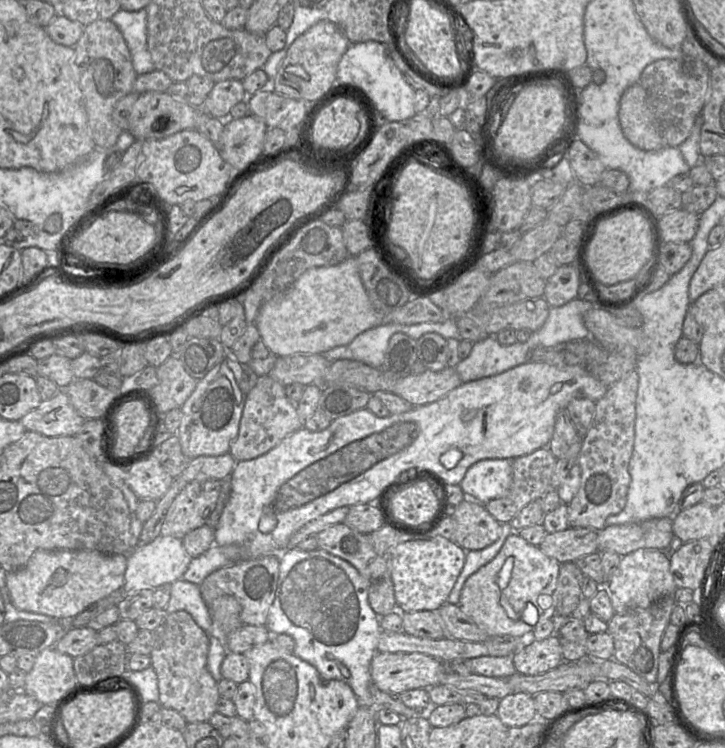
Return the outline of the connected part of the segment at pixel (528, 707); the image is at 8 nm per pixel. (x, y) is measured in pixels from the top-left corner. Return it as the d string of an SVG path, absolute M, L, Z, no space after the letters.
M512 693L499 700L496 715L507 728L522 727L537 717L534 696L527 693Z

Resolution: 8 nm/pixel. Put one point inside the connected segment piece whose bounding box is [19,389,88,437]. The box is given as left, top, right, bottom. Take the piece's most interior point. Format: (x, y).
(55, 417)

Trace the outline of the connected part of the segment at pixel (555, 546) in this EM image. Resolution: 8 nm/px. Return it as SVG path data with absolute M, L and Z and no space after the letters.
M568 527L555 533L546 533L539 548L559 563L574 562L577 559L598 551L598 531L592 528Z

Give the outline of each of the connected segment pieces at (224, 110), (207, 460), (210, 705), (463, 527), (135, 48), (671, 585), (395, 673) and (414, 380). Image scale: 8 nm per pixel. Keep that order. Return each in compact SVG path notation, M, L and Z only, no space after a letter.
M228 79L215 82L213 89L205 98L202 110L212 117L225 120L229 118L230 109L247 97L242 80Z
M228 452L219 456L198 456L192 460L179 477L187 483L199 476L224 480L230 476L237 461Z
M186 611L168 614L162 624L153 631L151 667L158 679L159 704L179 712L187 723L208 722L217 712L220 699L218 682L207 667L210 636Z
M471 495L457 506L451 517L455 522L453 540L465 550L481 550L494 543L501 534L499 523L482 504Z
M120 9L110 20L121 31L129 48L132 64L137 75L154 71L155 65L147 46L147 11Z
M641 548L622 556L619 566L606 583L606 590L615 613L649 607L664 596L672 596L676 585L670 572L668 553L659 549Z
M377 652L371 661L372 684L381 691L400 695L440 684L446 664L422 653Z
M446 367L440 371L406 375L397 381L393 393L410 402L413 406L429 404L444 397L462 384L456 370Z

